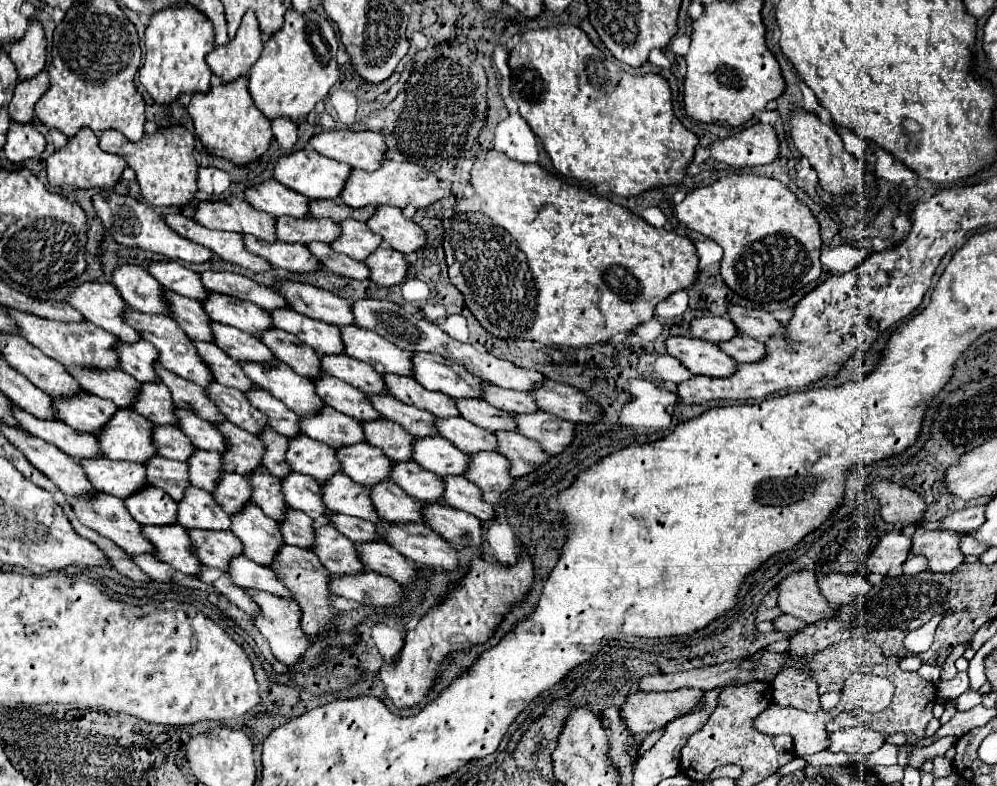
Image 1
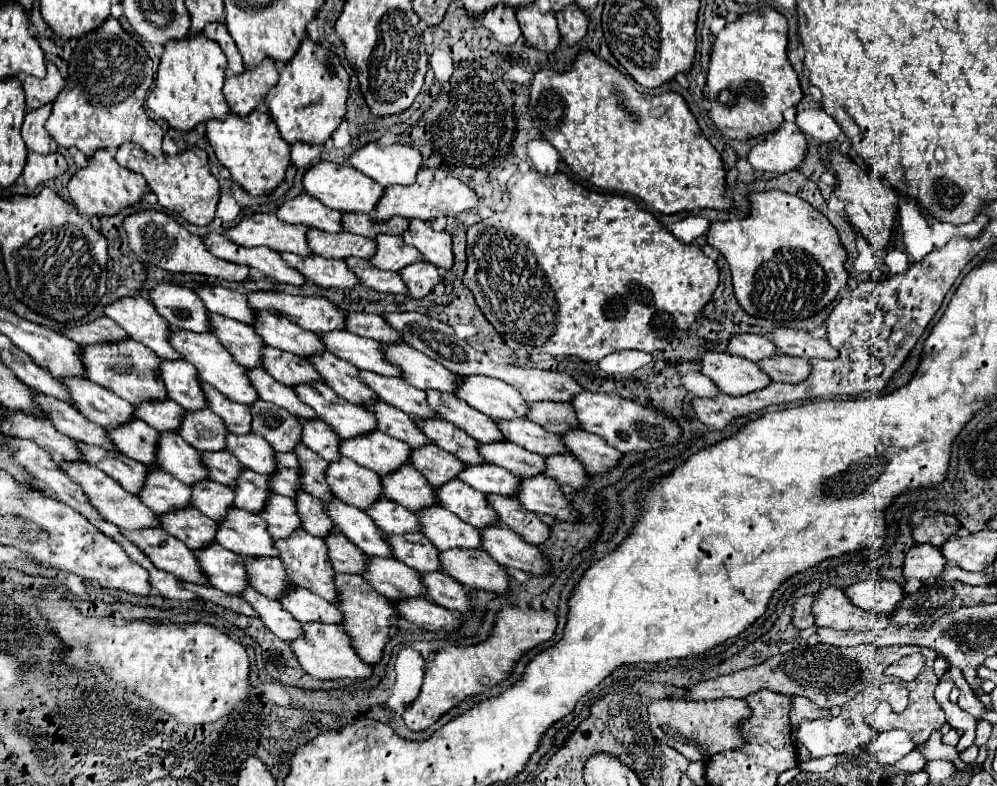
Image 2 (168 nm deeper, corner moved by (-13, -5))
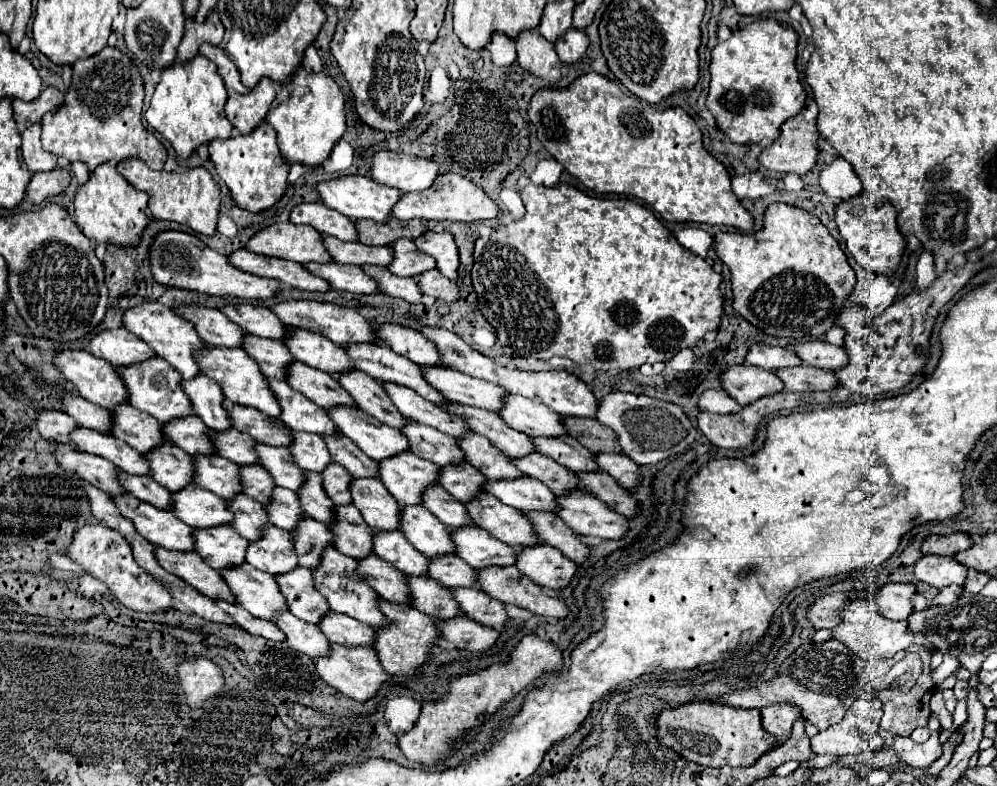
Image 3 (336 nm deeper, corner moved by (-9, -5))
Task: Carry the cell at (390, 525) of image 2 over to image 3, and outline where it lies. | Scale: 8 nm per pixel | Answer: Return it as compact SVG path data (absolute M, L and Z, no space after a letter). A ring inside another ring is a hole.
M404 506L404 522L400 532L420 550L422 554L436 558L456 554L450 528L446 528L430 510L424 506Z

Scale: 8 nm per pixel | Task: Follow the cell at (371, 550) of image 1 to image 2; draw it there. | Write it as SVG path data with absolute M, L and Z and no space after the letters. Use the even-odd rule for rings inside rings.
M422 572L420 580L422 580L424 590L428 592L428 598L432 602L440 604L442 608L460 610L460 612L466 612L472 608L462 584L458 584L448 574L444 574L444 572Z

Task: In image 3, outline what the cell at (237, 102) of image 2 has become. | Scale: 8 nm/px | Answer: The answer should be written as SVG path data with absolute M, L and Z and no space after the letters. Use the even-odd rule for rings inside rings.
M262 78L256 88L252 88L246 96L228 94L226 102L226 118L240 134L250 134L268 114L272 100L276 98L274 82L270 78Z

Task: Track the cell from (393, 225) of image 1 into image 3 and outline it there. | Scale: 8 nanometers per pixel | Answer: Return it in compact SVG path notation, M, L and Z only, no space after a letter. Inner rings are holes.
M428 232L424 234L424 238L416 238L414 240L416 246L424 252L428 252L430 256L436 258L436 268L450 280L456 282L458 278L458 266L460 266L460 258L458 258L458 248L454 242L454 236L444 232L444 234L436 234L436 232Z

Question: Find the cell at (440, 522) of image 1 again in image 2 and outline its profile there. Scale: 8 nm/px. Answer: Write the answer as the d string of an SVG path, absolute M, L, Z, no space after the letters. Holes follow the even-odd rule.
M486 526L480 530L482 550L502 566L510 566L522 572L530 572L542 576L548 572L548 562L540 554L540 550L502 526Z

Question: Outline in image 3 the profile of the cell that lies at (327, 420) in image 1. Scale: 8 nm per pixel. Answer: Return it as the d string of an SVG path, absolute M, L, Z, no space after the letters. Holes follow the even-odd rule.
M398 454L380 464L380 480L400 506L418 506L428 486L440 482L440 466L416 454Z

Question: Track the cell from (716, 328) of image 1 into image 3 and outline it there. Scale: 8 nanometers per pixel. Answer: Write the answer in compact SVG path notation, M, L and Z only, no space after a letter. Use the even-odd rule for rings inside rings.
M752 344L748 354L746 354L746 364L776 372L778 368L792 368L792 366L800 366L802 360L786 348L774 348L774 346L766 346L766 344Z

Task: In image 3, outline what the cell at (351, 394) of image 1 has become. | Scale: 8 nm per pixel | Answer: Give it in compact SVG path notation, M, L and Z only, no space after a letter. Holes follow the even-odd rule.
M410 422L406 428L402 428L402 432L406 434L412 452L420 458L436 462L438 466L458 466L464 462L464 452L458 446L458 440L436 428Z

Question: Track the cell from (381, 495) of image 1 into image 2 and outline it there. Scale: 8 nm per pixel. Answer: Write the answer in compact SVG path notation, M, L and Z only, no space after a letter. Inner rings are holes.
M440 504L426 506L416 512L420 532L438 548L478 548L480 534L478 528L462 522L452 512L442 508Z

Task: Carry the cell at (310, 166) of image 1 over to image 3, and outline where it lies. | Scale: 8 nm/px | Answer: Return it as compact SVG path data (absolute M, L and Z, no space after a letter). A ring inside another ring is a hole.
M340 176L328 182L318 184L318 194L322 196L322 202L328 208L338 210L340 214L352 218L352 220L376 220L376 222L388 222L392 216L392 206L400 200L400 190L378 184L376 180L368 176Z

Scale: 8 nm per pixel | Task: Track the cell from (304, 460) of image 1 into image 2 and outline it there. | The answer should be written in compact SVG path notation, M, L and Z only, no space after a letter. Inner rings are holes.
M346 456L328 464L326 482L332 494L344 498L344 502L352 502L352 506L360 506L360 510L382 496L380 476Z

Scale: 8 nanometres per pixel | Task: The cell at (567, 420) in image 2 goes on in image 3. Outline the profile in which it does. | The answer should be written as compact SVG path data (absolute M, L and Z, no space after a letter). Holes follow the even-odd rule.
M564 418L564 426L572 438L576 438L594 454L622 452L614 430L602 426L594 418Z

